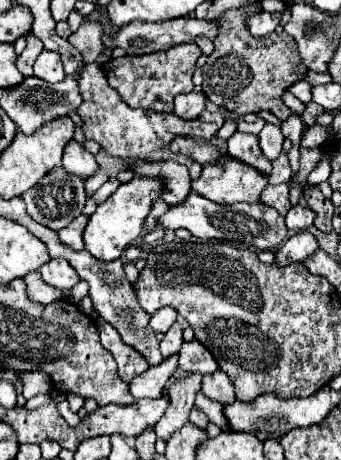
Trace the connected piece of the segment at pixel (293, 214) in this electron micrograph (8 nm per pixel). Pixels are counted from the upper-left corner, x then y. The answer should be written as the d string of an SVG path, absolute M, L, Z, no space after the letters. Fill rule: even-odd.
M295 205L295 207L289 209L285 219L287 219L287 229L289 231L303 231L303 229L313 225L315 211L311 211L309 207L303 207L303 205Z

